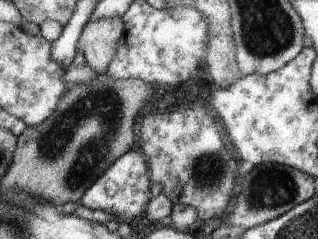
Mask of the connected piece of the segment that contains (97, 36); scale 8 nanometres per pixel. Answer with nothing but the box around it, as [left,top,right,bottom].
[77,17,124,74]

